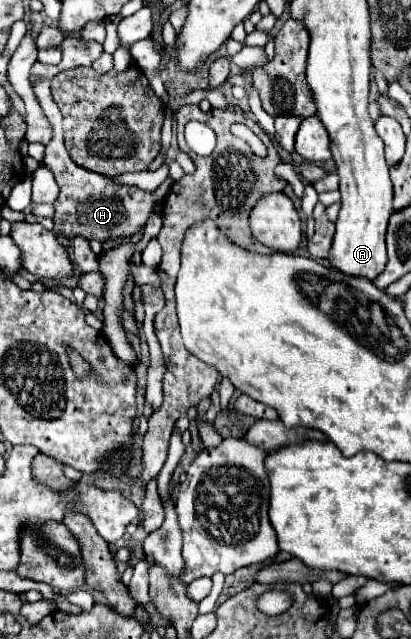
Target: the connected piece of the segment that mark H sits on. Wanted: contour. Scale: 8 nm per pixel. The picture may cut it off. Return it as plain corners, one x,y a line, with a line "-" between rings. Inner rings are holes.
34,63
32,65
32,71
30,71
30,83
32,83
32,89
44,109
44,115
48,117
50,121
50,127
52,127
52,139
50,143
46,145
46,153
44,153
44,165
54,173
58,185
60,185
60,195
54,203
54,209
56,209
56,215
54,215
54,231
72,239
76,235
82,235
86,239
96,239
100,243
106,243
106,241
118,241
118,239
130,239
132,235
136,235
146,219
150,217
152,213
152,207
154,203
160,199
160,197
166,197
170,185
172,185
172,179
168,177
156,193
146,193
138,187
128,187
128,185
118,185
114,179
110,177
104,177
100,173
94,173
94,171
88,171
80,165
76,165
66,147
64,147
64,129
62,129
62,113
58,109
58,105
54,103
52,95
50,95
50,81
54,75
58,75
60,69
54,67
54,65
44,65
44,63

